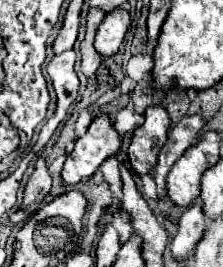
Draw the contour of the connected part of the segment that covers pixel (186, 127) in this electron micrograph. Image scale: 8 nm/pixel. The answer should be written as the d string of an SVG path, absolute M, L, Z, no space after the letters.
M186 115L182 117L168 133L168 141L160 151L158 165L154 167L154 177L158 185L158 197L166 199L166 175L170 167L184 155L184 151L196 143L198 133L204 129L206 121L202 115Z

